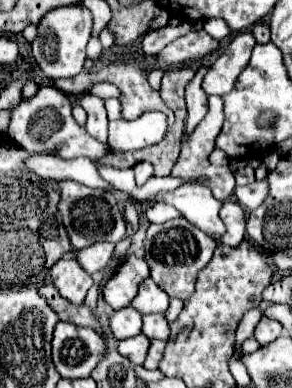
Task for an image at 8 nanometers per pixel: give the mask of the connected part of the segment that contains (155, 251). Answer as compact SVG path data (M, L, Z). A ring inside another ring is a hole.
M182 217L172 219L162 225L150 225L146 235L146 263L150 265L150 277L170 295L186 301L194 293L196 275L202 271L202 267L212 259L212 253L216 249L216 241L204 231L200 231L196 225L190 225Z

